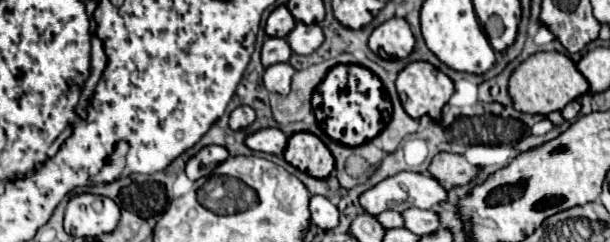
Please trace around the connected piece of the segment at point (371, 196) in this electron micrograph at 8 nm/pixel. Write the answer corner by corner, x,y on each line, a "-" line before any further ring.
398,173
376,183
360,195
360,205
370,215
382,211
404,211
408,207
430,209
446,199
446,189
428,173

